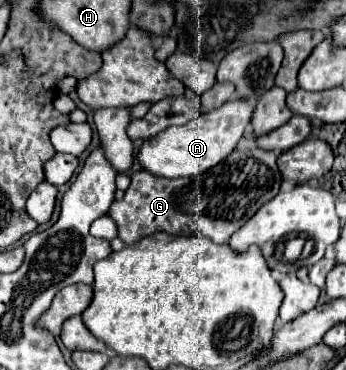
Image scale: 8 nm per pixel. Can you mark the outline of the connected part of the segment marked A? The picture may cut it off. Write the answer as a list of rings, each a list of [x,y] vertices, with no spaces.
[[[236,97],[230,99],[226,105],[192,119],[186,125],[180,127],[172,125],[142,143],[138,153],[140,167],[156,177],[166,177],[166,179],[200,175],[206,169],[218,165],[218,161],[226,159],[234,151],[238,139],[244,135],[246,125],[250,123],[252,111],[254,111],[254,103],[250,99]]]

